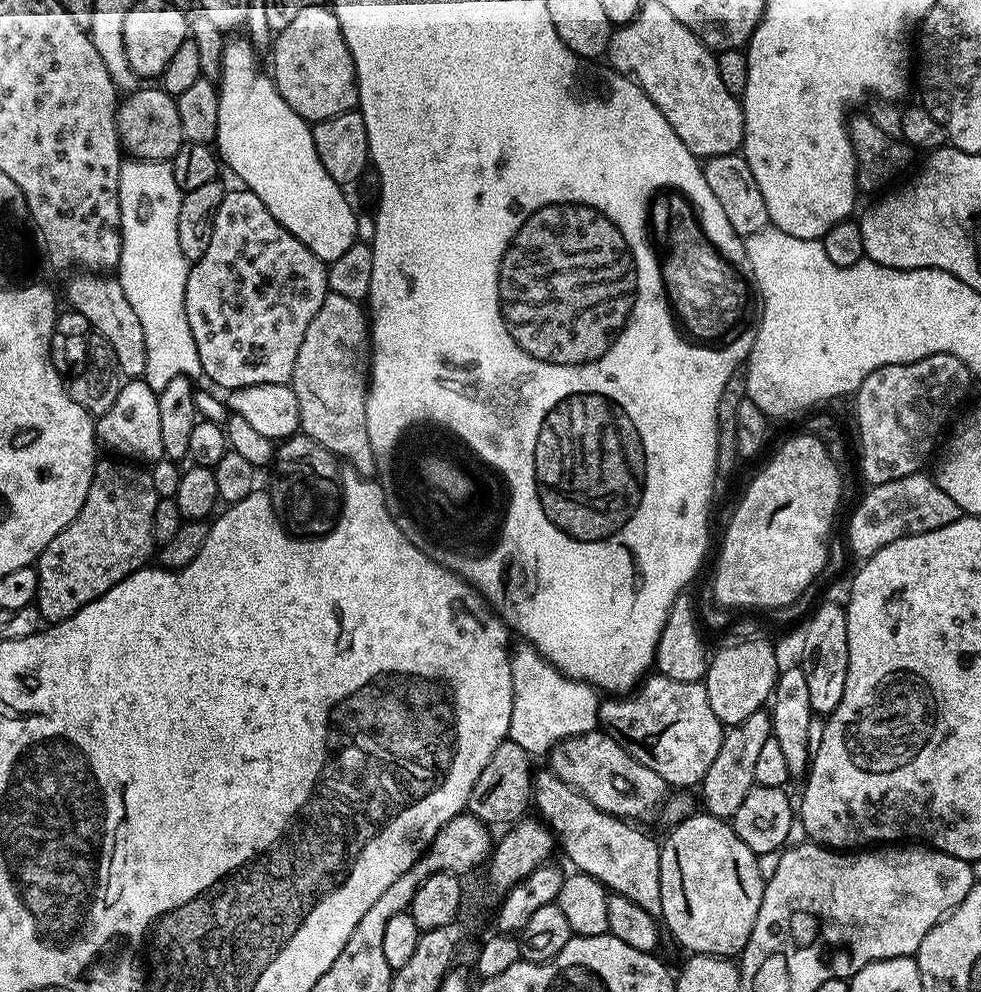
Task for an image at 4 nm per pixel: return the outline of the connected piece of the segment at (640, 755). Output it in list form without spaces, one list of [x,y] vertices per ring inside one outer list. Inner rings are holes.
[[[659,674],[649,675],[635,694],[628,694],[623,698],[605,699],[600,706],[598,724],[603,731],[618,740],[634,759],[642,762],[642,766],[650,766],[650,770],[661,776],[668,786],[699,785],[704,779],[706,770],[710,770],[710,762],[714,762],[718,750],[722,750],[726,731],[725,725],[721,724],[710,706],[708,691],[704,689],[703,683],[678,682],[671,680],[669,676]]]

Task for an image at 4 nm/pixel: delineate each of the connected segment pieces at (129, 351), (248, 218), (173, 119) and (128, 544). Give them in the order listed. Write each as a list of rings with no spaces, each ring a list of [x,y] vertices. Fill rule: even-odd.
[[[80,274],[68,284],[68,300],[75,311],[81,312],[95,331],[101,332],[110,342],[116,355],[116,367],[125,377],[143,377],[146,370],[146,334],[142,334],[142,322],[134,314],[134,306],[126,302],[119,279],[107,280],[104,274]]]
[[[247,190],[239,191],[225,191],[223,198],[220,200],[216,212],[212,215],[212,231],[208,234],[208,245],[202,254],[202,258],[195,260],[189,267],[188,281],[184,291],[184,309],[198,350],[200,372],[203,375],[208,375],[214,383],[221,384],[224,390],[245,388],[254,384],[288,384],[294,374],[294,358],[298,358],[298,346],[302,346],[306,326],[310,326],[310,318],[314,318],[316,311],[323,306],[324,298],[330,291],[328,287],[328,269],[325,261],[316,257],[302,242],[298,242],[298,238],[294,234],[286,231],[273,218],[270,210],[266,210],[266,206],[255,194]]]
[[[160,86],[139,88],[129,91],[116,109],[116,133],[120,135],[121,149],[133,160],[171,161],[185,143],[175,99]]]
[[[108,458],[112,460],[97,459],[96,469],[94,470],[94,478],[90,482],[90,494],[86,494],[86,502],[82,502],[82,510],[78,510],[78,514],[74,518],[74,522],[70,522],[63,528],[61,532],[40,551],[38,559],[35,561],[34,567],[38,574],[38,590],[36,591],[35,605],[40,610],[41,621],[44,622],[59,622],[70,618],[82,606],[86,606],[91,600],[96,600],[102,594],[106,594],[118,582],[122,582],[130,575],[131,572],[136,572],[140,568],[145,567],[149,563],[148,560],[154,556],[154,539],[152,537],[152,515],[155,512],[156,501],[158,499],[152,481],[151,471],[142,469],[132,462],[121,462],[116,458]]]

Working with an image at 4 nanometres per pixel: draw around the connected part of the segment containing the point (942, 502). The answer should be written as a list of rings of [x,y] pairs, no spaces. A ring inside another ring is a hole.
[[[919,471],[906,478],[871,485],[867,489],[868,493],[861,498],[860,505],[848,520],[848,544],[854,555],[859,558],[873,556],[882,550],[882,546],[898,538],[938,530],[960,519],[962,513],[958,502],[954,502],[946,490],[939,488],[931,475],[924,475],[923,471]]]

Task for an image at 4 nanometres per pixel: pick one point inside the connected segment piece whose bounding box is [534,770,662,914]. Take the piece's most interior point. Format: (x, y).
(627, 862)

